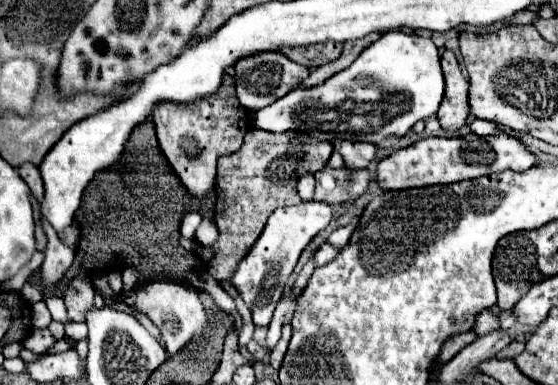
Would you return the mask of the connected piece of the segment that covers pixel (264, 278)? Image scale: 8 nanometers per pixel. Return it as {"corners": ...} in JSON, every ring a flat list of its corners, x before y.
{"corners":[[301,202,289,208,277,208,259,236,259,240,253,244,253,248,247,252,247,256,239,262,237,270,231,274,229,282,237,288,239,296,245,300,253,314,255,326,269,326,273,310,277,302,283,296,283,290,275,290,277,286,285,286,287,278,291,276,301,252,305,246,329,226,333,218,333,210,329,204,323,202]]}

